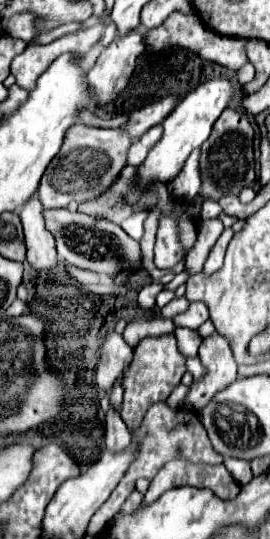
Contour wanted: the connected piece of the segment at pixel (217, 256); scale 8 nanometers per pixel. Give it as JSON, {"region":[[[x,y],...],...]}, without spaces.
{"region":[[[225,228],[225,230],[223,230],[223,234],[219,236],[217,244],[213,246],[213,250],[211,250],[211,254],[209,254],[207,262],[205,262],[205,268],[203,268],[203,272],[205,272],[205,274],[213,274],[213,272],[217,272],[217,270],[223,266],[225,250],[227,250],[227,244],[229,244],[229,240],[231,240],[231,238],[233,238],[233,228]]]}

